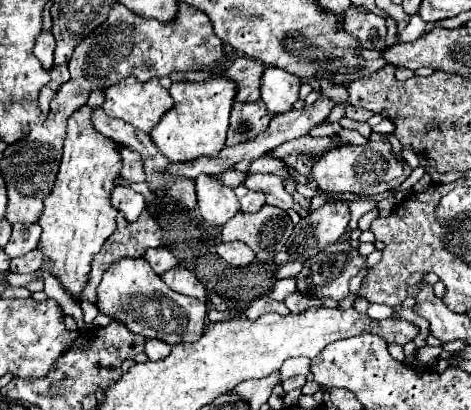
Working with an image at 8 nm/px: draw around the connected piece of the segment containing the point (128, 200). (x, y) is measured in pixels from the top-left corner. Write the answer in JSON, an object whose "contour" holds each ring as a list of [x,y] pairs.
{"contour":[[[115,185],[111,189],[111,203],[125,213],[127,221],[135,221],[141,211],[145,209],[145,199],[143,195],[135,193],[129,185]]]}

